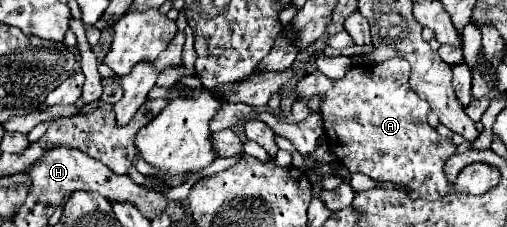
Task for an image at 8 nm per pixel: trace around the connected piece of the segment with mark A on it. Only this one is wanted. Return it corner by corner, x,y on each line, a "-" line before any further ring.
401,58
375,66
375,70
351,68
337,82
313,72
297,84
297,94
305,102
313,94
323,94
325,138
351,174
361,172
375,182
405,186
409,198
441,200
449,192
443,166
455,154
455,144
427,124
429,104
409,88
409,72
409,64

